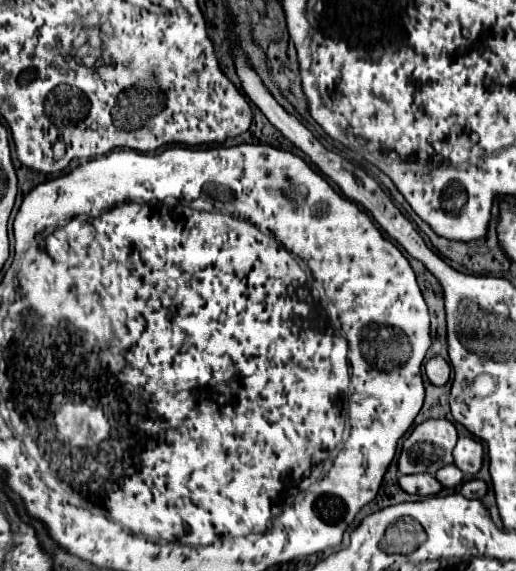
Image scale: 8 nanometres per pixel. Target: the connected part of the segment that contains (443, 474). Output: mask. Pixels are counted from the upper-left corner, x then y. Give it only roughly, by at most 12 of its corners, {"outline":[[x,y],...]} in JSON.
{"outline":[[457,465],[437,471],[443,487],[457,487],[465,473]]}

